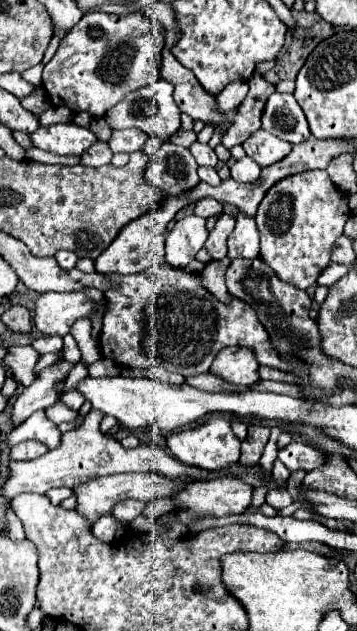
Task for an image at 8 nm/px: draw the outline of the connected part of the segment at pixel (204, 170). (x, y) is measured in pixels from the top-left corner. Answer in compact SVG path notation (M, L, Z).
M198 167L198 175L200 175L200 179L202 181L206 181L208 185L220 185L220 177L218 177L218 173L216 173L216 169L212 169L212 167Z

